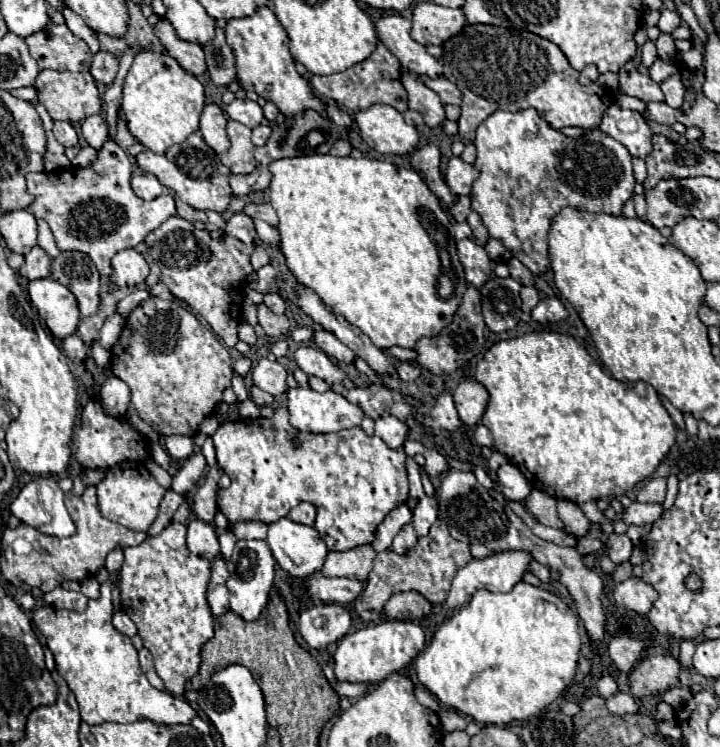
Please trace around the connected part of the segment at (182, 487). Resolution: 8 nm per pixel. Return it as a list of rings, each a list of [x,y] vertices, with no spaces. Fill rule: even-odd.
[[[194,453],[192,457],[186,459],[186,463],[182,465],[182,469],[172,477],[172,485],[170,489],[184,495],[186,491],[190,491],[196,481],[200,479],[205,467],[207,466],[205,457],[202,453]]]

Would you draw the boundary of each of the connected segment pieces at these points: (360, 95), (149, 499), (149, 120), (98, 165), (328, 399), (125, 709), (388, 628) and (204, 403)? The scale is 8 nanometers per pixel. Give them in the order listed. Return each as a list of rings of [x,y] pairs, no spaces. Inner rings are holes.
[[[376,45],[376,51],[362,63],[352,65],[346,71],[332,73],[332,75],[312,75],[310,79],[314,91],[322,99],[332,99],[340,107],[344,107],[350,113],[368,109],[374,103],[386,103],[404,113],[408,109],[408,99],[406,99],[406,89],[400,83],[400,63],[398,59],[382,45]]]
[[[124,461],[106,471],[106,477],[96,487],[98,489],[98,505],[106,519],[116,521],[132,531],[148,531],[148,527],[156,521],[160,501],[166,493],[162,485],[148,473],[142,461]]]
[[[140,51],[134,57],[134,63],[124,79],[122,113],[132,137],[136,137],[148,151],[162,155],[168,147],[182,143],[188,135],[196,133],[202,109],[202,83],[188,75],[176,59],[154,51]]]
[[[106,141],[98,151],[96,161],[86,169],[56,169],[42,173],[28,173],[28,191],[36,197],[28,211],[36,219],[44,219],[60,251],[86,253],[102,277],[110,275],[110,259],[122,249],[136,247],[168,217],[176,215],[172,195],[160,195],[152,201],[144,201],[134,195],[130,187],[132,163],[128,155],[114,143]]]
[[[288,389],[286,393],[288,399],[288,411],[290,411],[290,423],[298,429],[298,431],[310,431],[310,433],[332,433],[332,431],[340,431],[346,427],[354,427],[360,425],[362,421],[362,409],[352,405],[350,401],[346,401],[340,393],[336,391],[326,391],[326,393],[318,393],[314,389]]]
[[[114,579],[102,583],[100,599],[88,601],[88,609],[82,613],[54,609],[50,605],[32,611],[32,621],[46,639],[46,645],[56,659],[56,671],[68,683],[70,691],[76,695],[82,721],[86,721],[88,725],[100,725],[104,721],[134,723],[140,719],[148,719],[162,725],[190,723],[190,719],[196,715],[194,709],[186,703],[185,698],[152,687],[140,669],[132,639],[114,629],[114,583]]]
[[[382,621],[344,635],[334,653],[334,673],[340,681],[380,683],[390,673],[404,669],[424,649],[424,631],[410,621]]]
[[[158,297],[142,301],[128,315],[120,339],[112,347],[110,365],[112,373],[130,387],[136,413],[164,437],[194,437],[200,423],[216,413],[232,377],[228,347],[212,329],[202,325],[180,301],[162,301]]]

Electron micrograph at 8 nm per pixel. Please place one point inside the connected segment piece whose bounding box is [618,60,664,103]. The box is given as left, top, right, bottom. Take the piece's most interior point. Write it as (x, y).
(632, 82)

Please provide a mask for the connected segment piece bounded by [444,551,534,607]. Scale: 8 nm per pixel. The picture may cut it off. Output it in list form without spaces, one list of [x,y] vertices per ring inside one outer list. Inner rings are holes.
[[[502,551],[502,553],[492,553],[492,555],[484,557],[484,559],[472,559],[470,563],[466,563],[454,575],[452,589],[450,589],[450,595],[448,595],[446,603],[444,603],[444,607],[468,605],[476,589],[488,589],[488,591],[494,591],[494,593],[512,591],[512,587],[516,583],[520,583],[522,577],[528,573],[528,567],[530,567],[532,561],[534,561],[534,557],[528,551]]]

